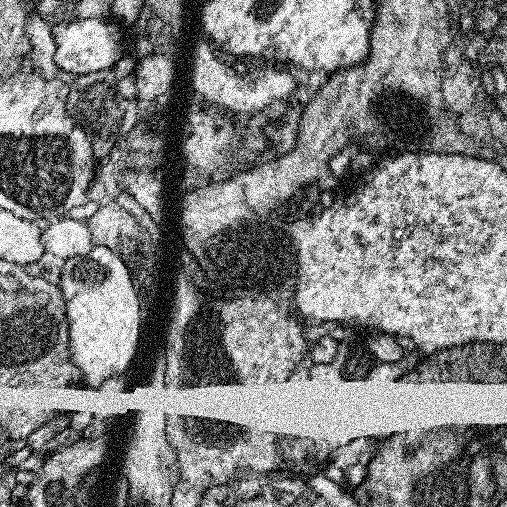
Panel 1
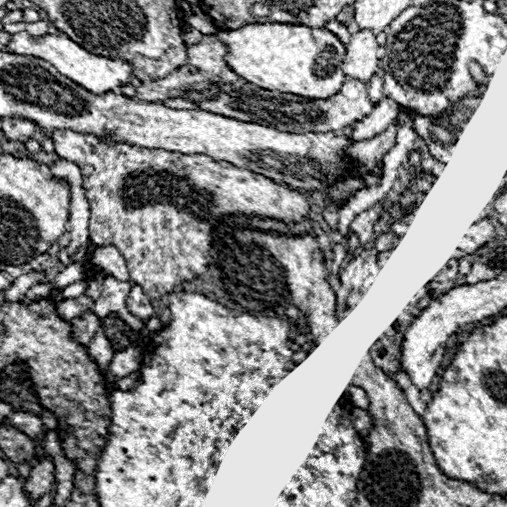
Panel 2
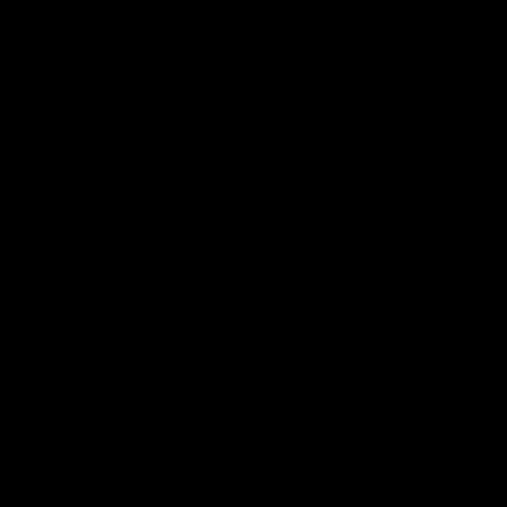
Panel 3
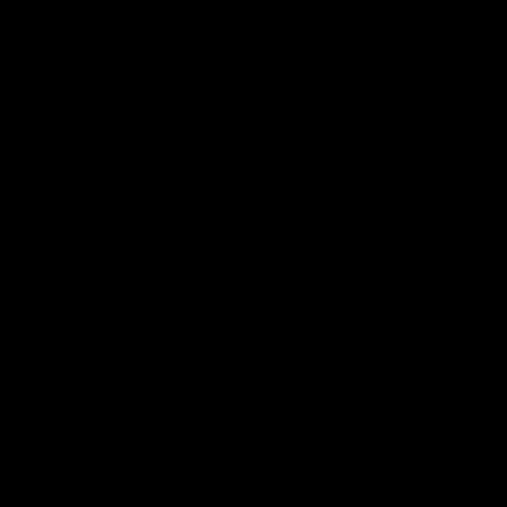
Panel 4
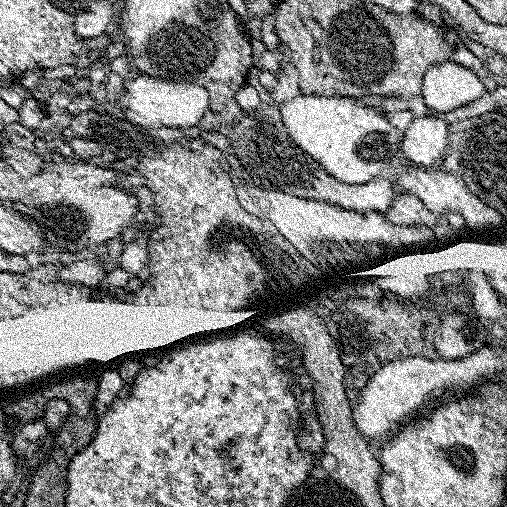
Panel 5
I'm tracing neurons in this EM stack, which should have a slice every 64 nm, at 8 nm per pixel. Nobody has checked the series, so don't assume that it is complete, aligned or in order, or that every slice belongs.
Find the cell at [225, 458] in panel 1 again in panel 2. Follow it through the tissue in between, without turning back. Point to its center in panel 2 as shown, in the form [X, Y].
[159, 206]

